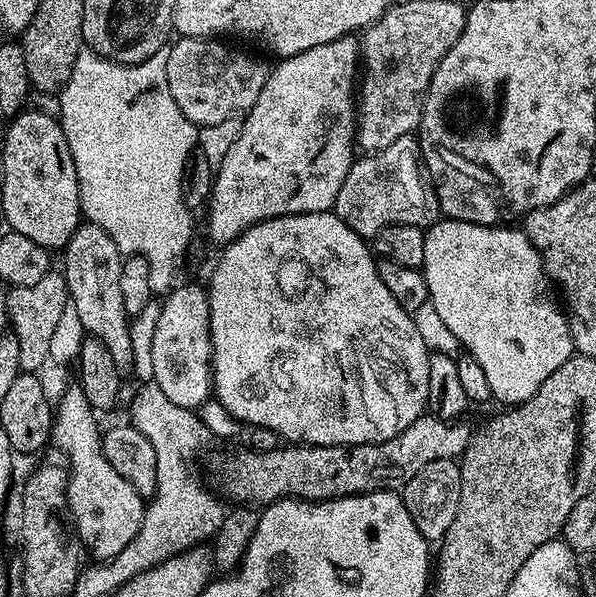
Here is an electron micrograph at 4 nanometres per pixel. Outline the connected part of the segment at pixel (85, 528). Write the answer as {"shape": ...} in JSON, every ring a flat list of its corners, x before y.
{"shape":[[79,384,72,387,60,398,60,403,54,406,54,417,52,420,51,445,56,445,62,453,68,457,66,469,68,472,68,513,74,523,75,533,80,535,81,543,93,554,96,560,109,560,118,556,138,536,138,528,142,528,146,500,133,488,114,468,110,468,110,460,104,455,104,439,102,437,102,426,96,423,97,411,86,400]]}

